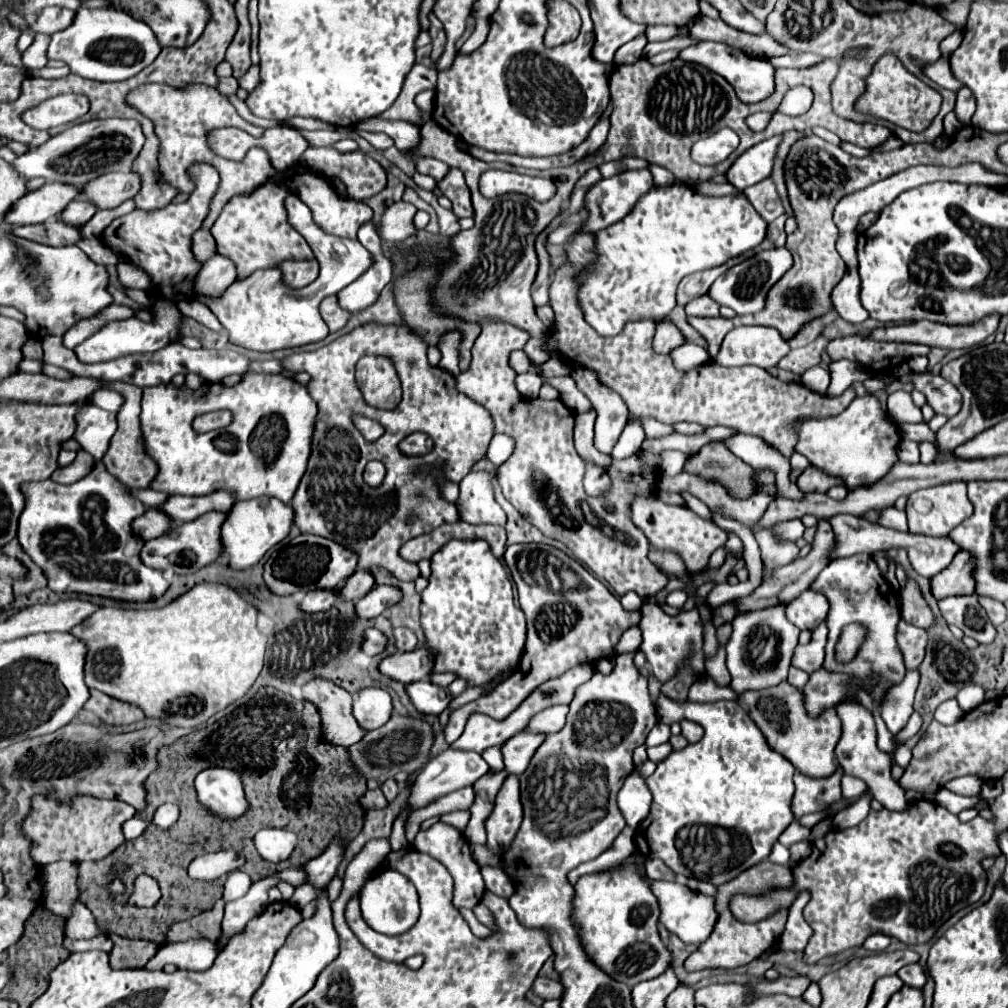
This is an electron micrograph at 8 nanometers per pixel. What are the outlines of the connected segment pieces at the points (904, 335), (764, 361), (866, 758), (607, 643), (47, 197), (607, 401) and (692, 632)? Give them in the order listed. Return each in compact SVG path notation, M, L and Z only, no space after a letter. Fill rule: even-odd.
M987 316L979 324L969 326L949 326L939 322L911 322L911 324L893 324L881 326L867 332L869 338L877 342L909 342L909 344L925 344L939 348L969 348L983 342L997 330L999 316Z
M743 326L731 330L723 339L719 354L713 358L719 366L745 366L755 364L759 368L777 366L781 356L785 356L791 348L785 344L777 328L769 326Z
M843 700L835 710L843 722L843 734L835 748L837 762L843 766L843 770L847 774L863 778L867 782L873 798L879 800L885 808L903 810L907 806L905 792L903 792L901 784L895 778L891 778L891 756L883 754L877 748L877 730L875 730L873 712L869 708L865 708L859 700Z
M511 544L507 546L503 558L517 584L519 604L527 618L525 652L519 668L503 684L499 684L493 696L477 698L475 702L469 702L451 712L449 724L445 728L445 738L449 744L463 734L467 718L473 712L483 712L493 718L505 718L543 682L557 678L579 664L595 666L601 658L613 656L613 648L617 646L621 634L639 620L639 612L623 610L619 598L615 598L599 580L591 576L583 576L579 584L573 584L573 588L553 592L547 572L555 570L557 576L561 574L555 566L551 566L549 558L565 558L563 552L555 548L541 544Z
M47 182L39 190L21 196L3 218L13 226L41 224L49 218L59 216L59 212L77 196L79 196L79 188L59 182L51 182L51 184Z
M575 366L571 368L571 372L577 382L577 388L591 400L593 408L597 410L595 448L599 452L611 452L627 424L627 404L615 390L607 388L607 384L603 384L593 370Z
M645 602L639 612L641 612L639 628L643 632L643 642L639 648L645 654L653 676L661 684L665 684L667 680L671 680L677 674L677 670L689 666L693 670L695 678L701 678L699 674L703 674L703 658L705 658L705 652L703 652L703 630L705 630L705 626L703 626L703 618L701 618L699 608L695 606L689 612L681 610L677 616L669 616L661 610L661 606Z

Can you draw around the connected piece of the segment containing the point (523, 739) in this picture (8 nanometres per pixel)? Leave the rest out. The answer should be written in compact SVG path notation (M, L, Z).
M519 732L513 738L509 738L505 744L501 744L505 770L511 772L511 774L517 774L517 776L523 774L541 742L543 742L541 734Z

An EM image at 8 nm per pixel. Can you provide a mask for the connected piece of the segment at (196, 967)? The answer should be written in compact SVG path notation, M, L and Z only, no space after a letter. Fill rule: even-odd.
M191 939L183 942L173 942L173 944L163 944L159 946L157 954L146 964L147 970L162 970L165 964L174 964L179 969L199 971L211 968L213 960L217 956L217 942L207 939Z

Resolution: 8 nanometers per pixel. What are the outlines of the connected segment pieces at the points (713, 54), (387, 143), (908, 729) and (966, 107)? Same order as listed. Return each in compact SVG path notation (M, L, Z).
M695 42L689 48L683 48L679 52L681 60L687 62L695 62L695 64L703 64L705 68L711 68L713 72L725 76L735 92L739 92L739 98L743 102L759 102L763 98L767 98L773 90L775 90L775 80L773 80L773 72L775 68L767 62L767 60L755 60L753 56L747 56L745 52L741 52L739 48L731 48L729 44L719 44L719 42Z
M357 130L357 134L361 134L365 140L369 140L377 150L387 150L387 148L391 148L393 146L393 140L387 136L387 134L377 134L377 132L359 132Z
M913 712L913 716L909 718L909 722L907 722L907 726L899 732L899 734L895 734L895 744L905 744L909 738L913 738L917 732L921 730L921 716L917 714L917 712Z
M961 88L957 92L957 104L955 104L955 116L961 124L969 124L971 122L971 116L975 112L975 98L971 96L971 90L967 88Z

